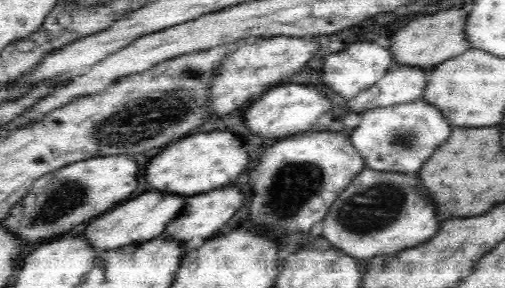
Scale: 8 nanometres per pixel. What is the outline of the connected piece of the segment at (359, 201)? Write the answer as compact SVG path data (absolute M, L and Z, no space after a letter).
M366 167L337 197L329 215L319 223L319 232L329 245L345 251L350 257L369 259L397 254L425 243L438 233L440 226L441 219L435 205L427 197L425 189L421 191L417 175L378 172Z

